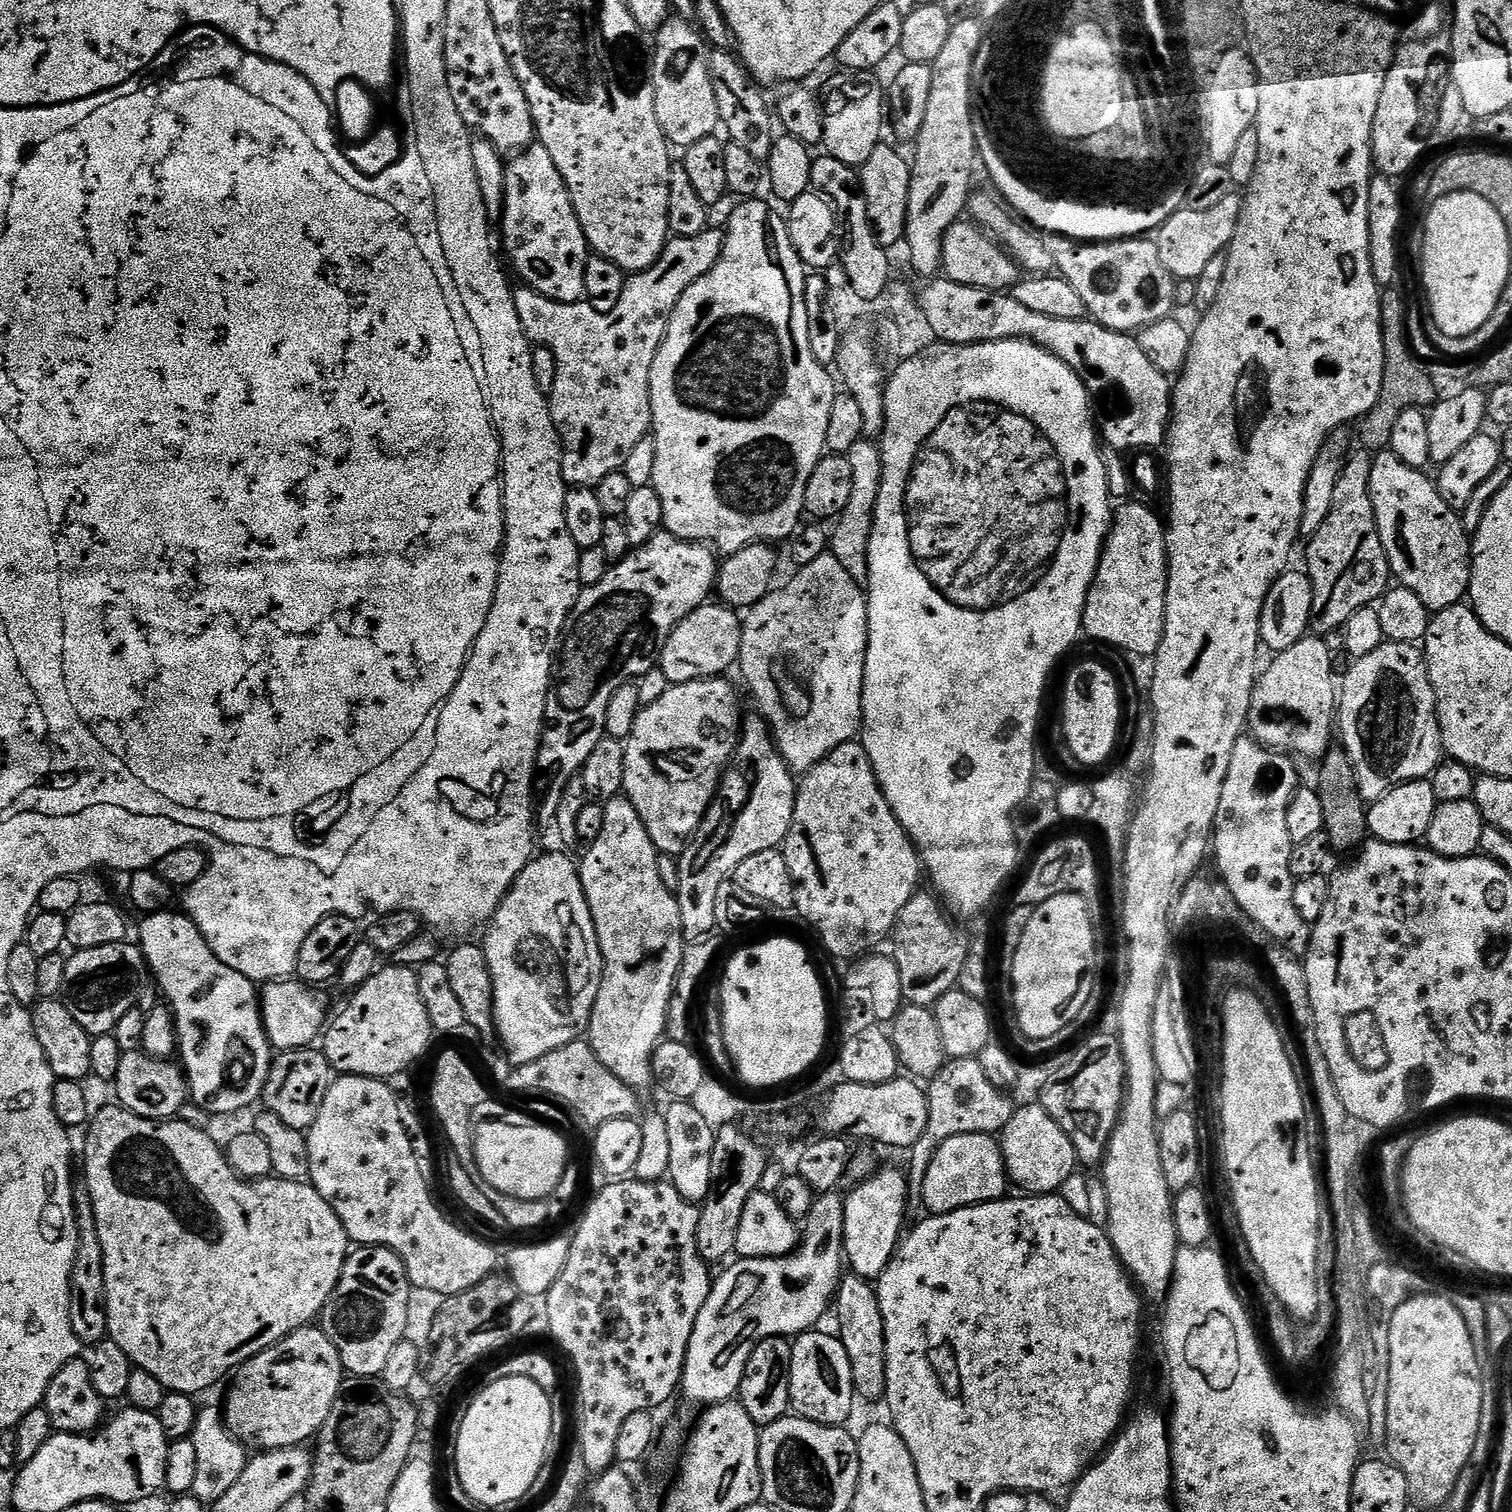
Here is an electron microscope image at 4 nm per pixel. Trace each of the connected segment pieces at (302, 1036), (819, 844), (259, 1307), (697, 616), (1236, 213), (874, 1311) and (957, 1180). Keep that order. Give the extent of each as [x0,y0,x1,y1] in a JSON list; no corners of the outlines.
[[262,978,330,1052],[782,740,922,958],[84,1107,350,1396],[658,602,744,685],[1154,194,1243,281],[838,1275,888,1400],[924,1134,1010,1214]]

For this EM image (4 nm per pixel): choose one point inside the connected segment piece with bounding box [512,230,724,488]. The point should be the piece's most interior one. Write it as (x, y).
(601, 405)

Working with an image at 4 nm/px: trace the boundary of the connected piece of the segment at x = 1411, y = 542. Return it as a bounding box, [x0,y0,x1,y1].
[1370,451,1472,614]

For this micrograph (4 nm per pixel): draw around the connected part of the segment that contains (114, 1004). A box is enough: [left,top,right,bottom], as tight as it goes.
[66,941,150,1037]

